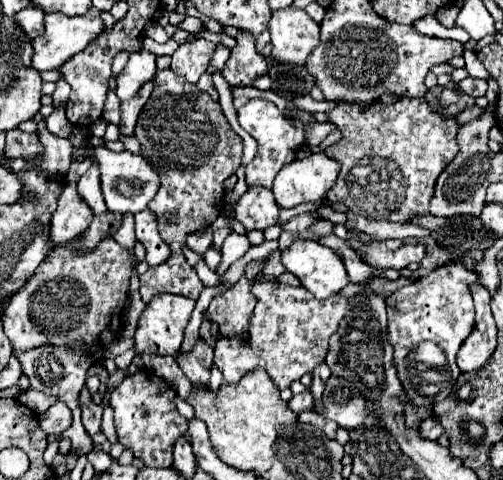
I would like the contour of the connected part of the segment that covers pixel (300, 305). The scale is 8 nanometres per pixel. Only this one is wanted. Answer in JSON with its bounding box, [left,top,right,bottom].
[214,280,348,390]

